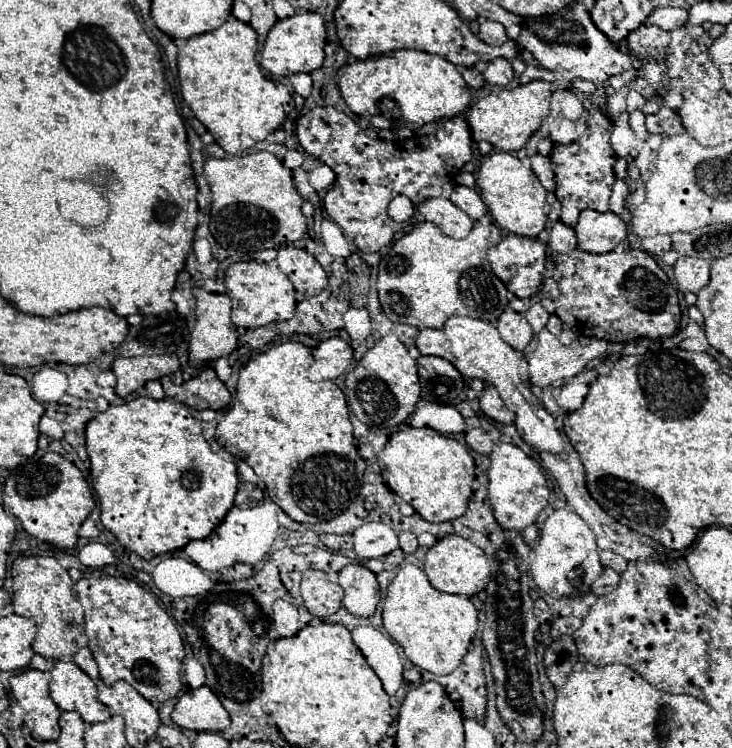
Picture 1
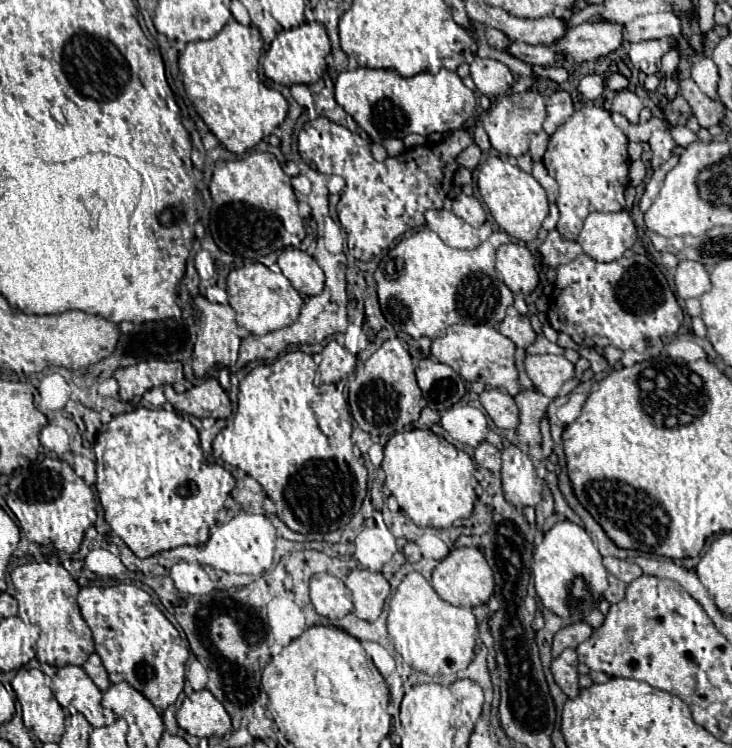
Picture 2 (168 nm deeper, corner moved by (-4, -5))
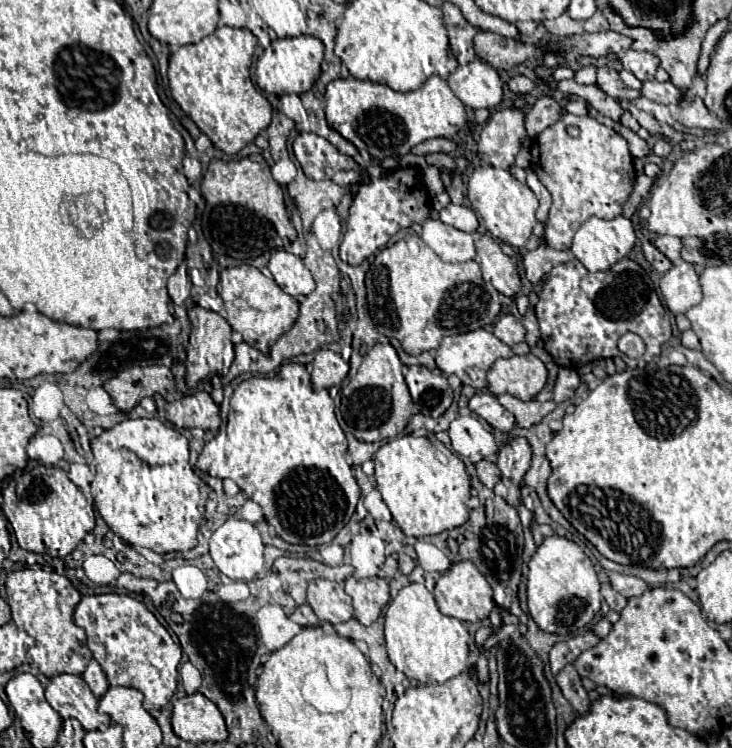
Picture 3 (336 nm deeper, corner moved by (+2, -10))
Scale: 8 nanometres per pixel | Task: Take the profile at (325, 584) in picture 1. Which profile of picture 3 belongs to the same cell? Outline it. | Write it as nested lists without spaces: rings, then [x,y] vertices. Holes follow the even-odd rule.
[[[314,580],[308,584],[308,604],[314,614],[330,624],[346,622],[352,618],[350,596],[344,592],[342,584],[330,580]]]

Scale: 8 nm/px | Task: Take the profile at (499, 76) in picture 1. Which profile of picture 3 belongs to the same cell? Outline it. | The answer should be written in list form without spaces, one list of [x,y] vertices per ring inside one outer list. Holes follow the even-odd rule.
[[[476,58],[450,74],[452,92],[470,108],[496,108],[502,102],[502,78],[496,68]]]

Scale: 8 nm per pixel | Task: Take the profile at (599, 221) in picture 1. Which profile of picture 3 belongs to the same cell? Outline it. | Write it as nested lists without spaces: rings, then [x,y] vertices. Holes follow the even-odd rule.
[[[592,216],[578,228],[570,250],[590,272],[598,272],[612,268],[618,260],[628,256],[634,242],[632,222],[624,216],[612,220]]]

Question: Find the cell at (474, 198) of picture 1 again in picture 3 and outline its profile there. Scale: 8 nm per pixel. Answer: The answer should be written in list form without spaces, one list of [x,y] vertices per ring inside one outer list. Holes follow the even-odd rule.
[[[448,204],[446,208],[440,210],[440,220],[444,224],[450,224],[462,232],[474,232],[478,228],[478,218],[476,214],[466,208],[466,206],[456,206],[456,204]]]

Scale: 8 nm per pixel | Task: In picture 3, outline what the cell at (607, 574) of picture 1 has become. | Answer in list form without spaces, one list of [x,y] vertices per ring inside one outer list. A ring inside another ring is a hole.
[[[602,584],[602,596],[604,596],[606,604],[616,612],[620,612],[626,606],[626,598],[622,594],[618,594],[610,584]]]

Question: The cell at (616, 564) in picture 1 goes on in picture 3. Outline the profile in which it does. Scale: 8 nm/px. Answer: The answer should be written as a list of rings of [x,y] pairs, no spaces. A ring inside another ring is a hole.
[[[608,572],[608,578],[610,578],[610,584],[614,590],[618,590],[622,596],[626,598],[632,598],[632,596],[640,596],[648,584],[636,576],[626,576],[626,574],[620,574],[620,572]]]

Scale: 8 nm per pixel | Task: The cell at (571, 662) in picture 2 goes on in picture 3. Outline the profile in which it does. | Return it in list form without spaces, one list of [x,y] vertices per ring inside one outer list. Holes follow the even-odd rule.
[[[566,664],[558,674],[556,674],[556,682],[564,694],[564,698],[572,704],[572,708],[578,714],[586,714],[590,710],[590,700],[586,696],[586,690],[582,688],[580,676],[576,672],[576,668],[572,664]]]

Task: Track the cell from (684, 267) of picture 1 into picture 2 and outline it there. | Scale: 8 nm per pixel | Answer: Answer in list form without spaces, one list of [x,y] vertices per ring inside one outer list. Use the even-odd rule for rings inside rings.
[[[680,261],[674,273],[676,293],[682,299],[700,297],[710,289],[710,277],[702,263],[696,261]]]

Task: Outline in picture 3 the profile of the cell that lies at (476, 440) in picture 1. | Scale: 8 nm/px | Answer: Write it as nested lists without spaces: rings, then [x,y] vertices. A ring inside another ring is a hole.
[[[482,460],[476,464],[476,474],[480,478],[480,482],[486,486],[486,488],[494,488],[494,484],[500,482],[500,470],[494,462],[490,460]]]

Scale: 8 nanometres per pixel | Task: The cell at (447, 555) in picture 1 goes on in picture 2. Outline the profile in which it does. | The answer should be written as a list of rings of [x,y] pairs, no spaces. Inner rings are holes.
[[[462,547],[462,549],[452,549],[450,555],[436,565],[434,575],[432,575],[432,587],[450,605],[478,607],[478,605],[488,603],[488,599],[492,597],[494,577],[492,577],[490,565],[484,561],[484,555],[478,549]]]

